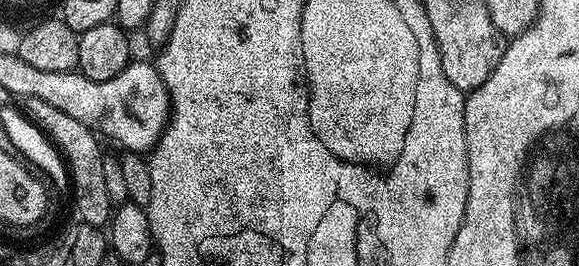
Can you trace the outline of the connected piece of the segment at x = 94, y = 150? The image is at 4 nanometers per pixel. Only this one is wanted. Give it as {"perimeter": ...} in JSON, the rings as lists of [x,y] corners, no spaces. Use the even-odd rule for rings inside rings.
{"perimeter":[[[42,98],[24,100],[22,111],[42,129],[44,135],[55,144],[64,157],[64,163],[68,165],[70,193],[72,192],[72,200],[76,203],[76,212],[80,215],[79,223],[88,224],[91,228],[103,229],[111,221],[114,205],[110,194],[106,194],[106,174],[102,174],[102,162],[106,152],[105,149],[100,149],[101,141],[97,133],[82,126],[82,122],[70,118],[70,114],[65,114],[63,110],[42,102]]]}

